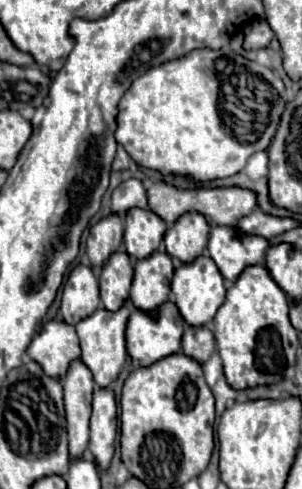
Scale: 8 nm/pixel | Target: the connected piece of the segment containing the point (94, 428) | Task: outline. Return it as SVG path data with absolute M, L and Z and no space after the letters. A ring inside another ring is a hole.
M95 388L89 454L99 470L107 470L115 454L117 438L117 404L109 388Z

